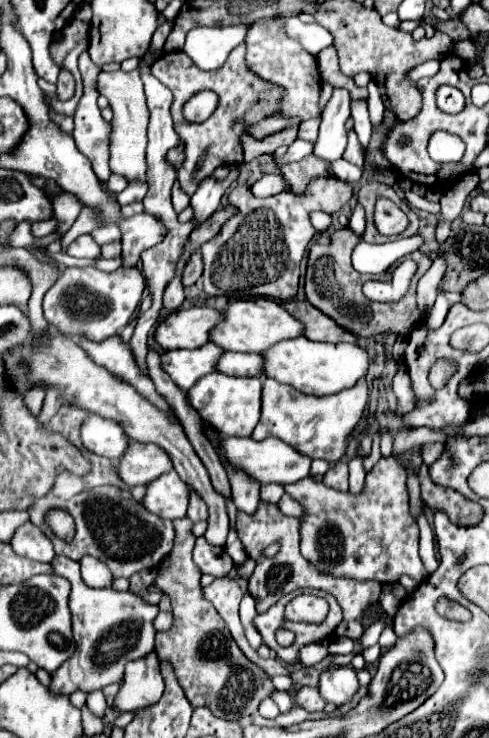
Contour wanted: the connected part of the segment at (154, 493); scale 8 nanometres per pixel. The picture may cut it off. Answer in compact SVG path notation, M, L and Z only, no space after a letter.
M176 471L160 475L152 483L148 483L148 491L142 501L142 505L148 511L168 521L182 519L186 515L188 503L190 503L190 491L184 485L184 481L180 481Z

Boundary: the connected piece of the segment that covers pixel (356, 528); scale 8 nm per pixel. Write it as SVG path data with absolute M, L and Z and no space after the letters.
M404 427L394 437L394 451L390 457L382 457L366 475L366 485L360 495L342 493L326 487L312 477L304 477L296 483L282 485L284 493L304 505L302 555L332 575L344 575L358 581L374 579L380 583L398 581L400 575L412 577L422 583L428 573L418 557L418 525L408 511L406 471L400 465L400 455L420 447L424 443L444 443L446 433L432 431L428 427Z

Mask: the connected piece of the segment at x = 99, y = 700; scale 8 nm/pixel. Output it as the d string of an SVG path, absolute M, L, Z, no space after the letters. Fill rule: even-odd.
M92 691L92 693L88 695L88 709L92 711L92 715L104 717L104 711L106 711L106 699L104 699L102 691Z

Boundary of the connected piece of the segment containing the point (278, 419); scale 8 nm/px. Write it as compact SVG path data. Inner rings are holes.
M274 379L264 381L262 389L262 417L256 425L252 439L260 441L270 437L278 437L292 447L300 449L300 453L310 455L312 459L326 459L332 465L338 463L346 453L346 437L358 425L368 405L368 387L366 383L356 383L356 387L344 389L336 395L314 397L296 391L294 387L286 387Z

